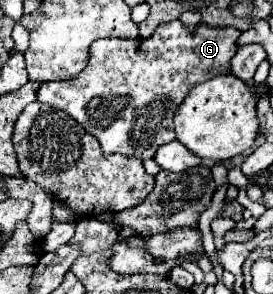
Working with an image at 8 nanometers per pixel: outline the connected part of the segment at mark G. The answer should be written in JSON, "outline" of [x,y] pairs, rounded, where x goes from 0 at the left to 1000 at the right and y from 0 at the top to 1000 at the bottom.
{"outline":[[[626,71],[612,85],[582,85],[582,99],[546,133],[363,133],[333,160],[333,201],[297,248],[260,269],[158,282],[136,316],[136,337],[253,384],[275,412],[289,412],[326,459],[363,473],[385,527],[443,520],[465,534],[495,527],[516,548],[560,541],[568,514],[590,493],[641,473],[634,391],[641,371],[670,350],[670,337],[692,323],[692,310],[714,289],[766,276],[773,262],[839,248],[839,207],[868,180],[875,119],[883,105],[853,92],[773,99],[744,78],[722,92],[714,112],[692,112],[663,71]]]}

